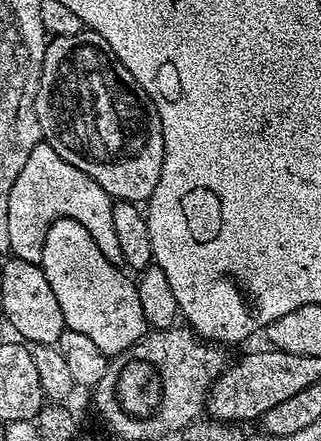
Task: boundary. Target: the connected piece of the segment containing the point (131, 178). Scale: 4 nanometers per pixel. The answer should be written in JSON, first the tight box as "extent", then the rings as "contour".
{"extent":[36,32,164,203],"contour":[[[81,32],[74,36],[53,37],[44,48],[44,67],[36,93],[36,115],[43,141],[47,142],[66,164],[74,164],[101,186],[113,200],[147,203],[158,184],[164,159],[164,137],[160,118],[144,97],[132,74],[117,62],[99,35]]]}

